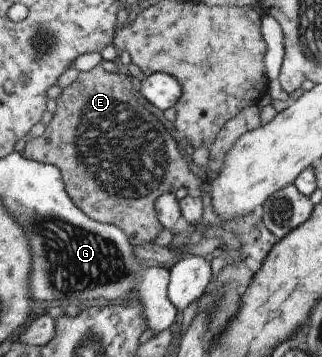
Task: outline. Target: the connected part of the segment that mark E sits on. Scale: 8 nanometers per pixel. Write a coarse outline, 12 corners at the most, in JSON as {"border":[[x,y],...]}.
{"border":[[101,64],[63,88],[22,156],[92,219],[152,243],[155,200],[207,189]]}

